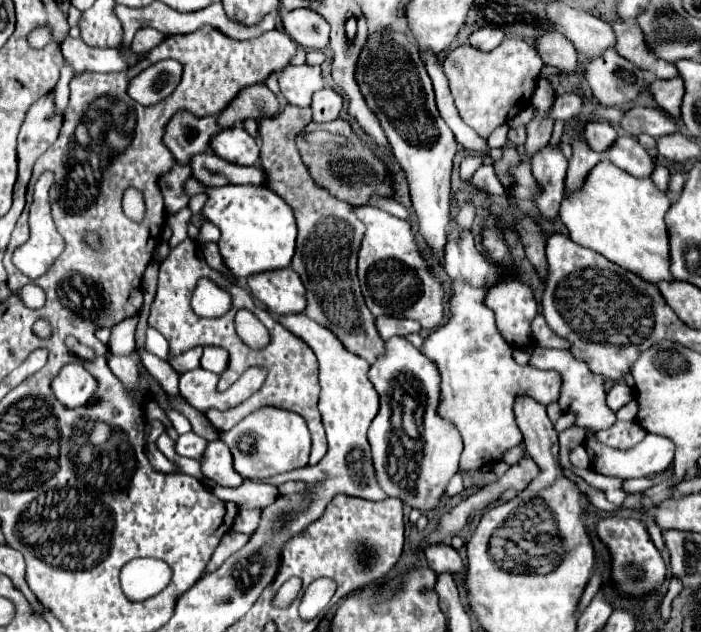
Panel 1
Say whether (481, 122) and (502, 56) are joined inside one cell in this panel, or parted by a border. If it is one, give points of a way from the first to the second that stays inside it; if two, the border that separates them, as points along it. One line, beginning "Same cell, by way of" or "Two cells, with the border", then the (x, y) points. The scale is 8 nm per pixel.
Same cell, by way of (486, 86)

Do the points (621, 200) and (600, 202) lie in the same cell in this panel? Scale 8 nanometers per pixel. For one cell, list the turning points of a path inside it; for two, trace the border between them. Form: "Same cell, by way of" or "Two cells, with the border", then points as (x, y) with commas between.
Same cell, by way of (609, 209)

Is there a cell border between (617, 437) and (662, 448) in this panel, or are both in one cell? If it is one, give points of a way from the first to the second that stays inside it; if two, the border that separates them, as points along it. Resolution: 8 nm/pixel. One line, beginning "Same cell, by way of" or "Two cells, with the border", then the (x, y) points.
Two cells, with the border (595, 432), (595, 436), (604, 445), (609, 445), (614, 447), (614, 449), (630, 449), (630, 447), (634, 447), (634, 445), (642, 441), (648, 433)

